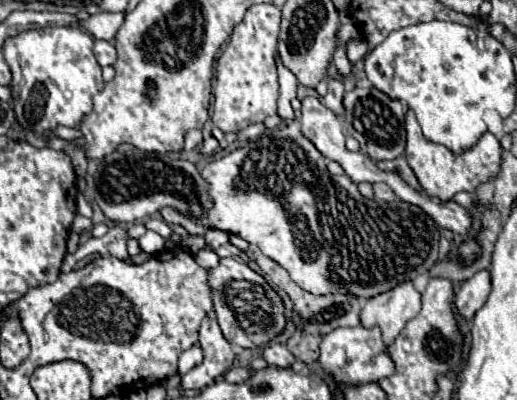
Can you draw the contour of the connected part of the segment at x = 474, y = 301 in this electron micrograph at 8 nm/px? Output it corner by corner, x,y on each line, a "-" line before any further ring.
481,270
469,280
463,282
459,292
455,294
455,306
459,314
467,320
475,316
475,312
485,304
487,296
491,292
491,274
489,270

